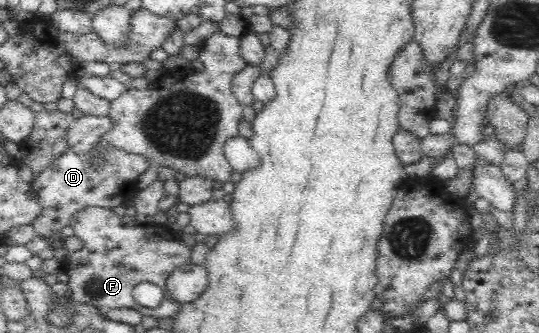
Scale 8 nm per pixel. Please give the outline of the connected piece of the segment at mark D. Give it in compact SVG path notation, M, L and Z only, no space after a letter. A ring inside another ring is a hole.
M84 115L80 119L76 119L69 127L66 134L68 143L67 149L53 161L52 165L46 167L34 176L32 181L32 190L37 192L38 201L42 206L42 212L32 226L36 235L49 239L55 233L59 233L63 227L70 225L75 213L81 212L85 208L115 208L124 205L127 202L136 198L139 192L137 186L137 177L141 173L145 173L149 168L149 160L139 154L127 153L126 150L119 149L117 146L111 146L105 142L105 137L108 132L114 128L114 123L106 117L94 117Z

